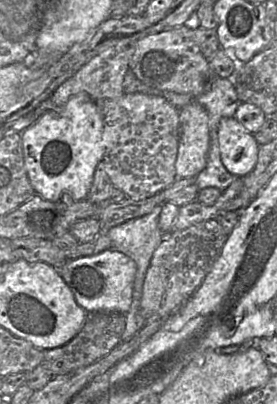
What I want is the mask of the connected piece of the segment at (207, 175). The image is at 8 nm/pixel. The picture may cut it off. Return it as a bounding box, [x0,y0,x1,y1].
[196,131,234,191]

